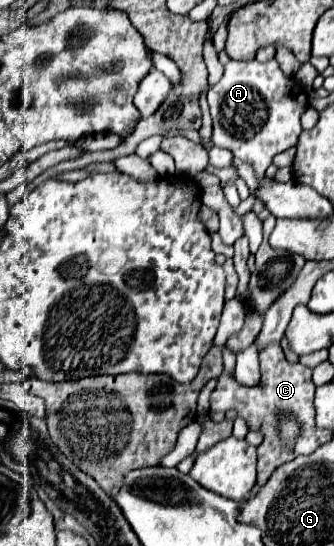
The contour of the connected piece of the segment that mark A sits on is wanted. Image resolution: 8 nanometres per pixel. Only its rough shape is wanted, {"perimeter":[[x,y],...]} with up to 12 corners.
{"perimeter":[[276,59],[208,89],[212,143],[262,177],[296,147],[308,95]]}

